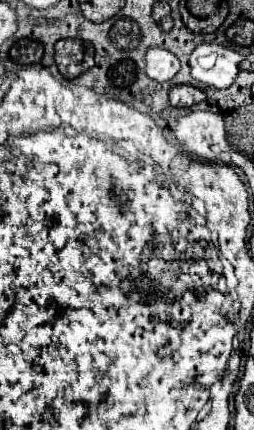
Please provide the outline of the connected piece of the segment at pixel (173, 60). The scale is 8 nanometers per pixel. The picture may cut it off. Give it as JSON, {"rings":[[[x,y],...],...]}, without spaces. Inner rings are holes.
{"rings":[[[151,47],[145,55],[145,61],[147,75],[155,81],[171,81],[181,69],[181,61],[171,51],[161,47]]]}

